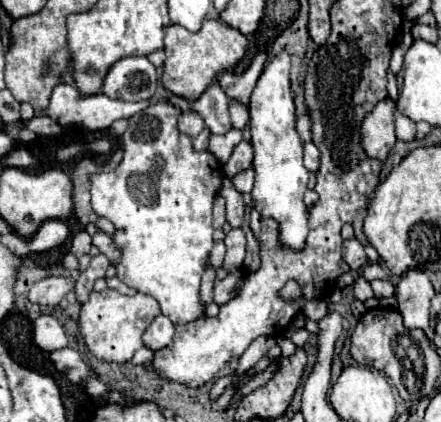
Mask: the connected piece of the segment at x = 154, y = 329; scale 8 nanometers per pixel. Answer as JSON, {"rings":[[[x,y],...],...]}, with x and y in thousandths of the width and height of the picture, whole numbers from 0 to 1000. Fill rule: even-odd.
{"rings":[[[358,746],[340,775],[331,780],[322,808],[331,822],[345,822],[345,827],[367,827],[367,822],[381,822],[392,810],[397,791],[395,768],[376,746]]]}

